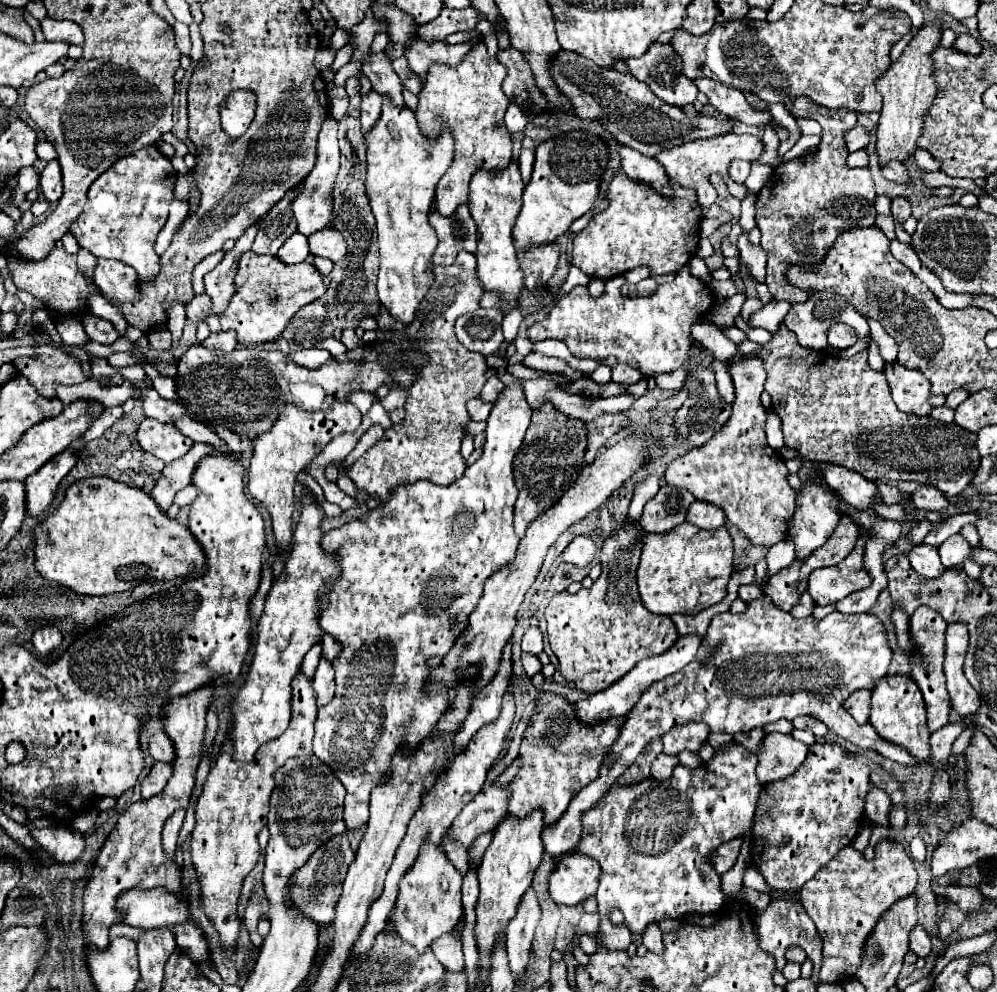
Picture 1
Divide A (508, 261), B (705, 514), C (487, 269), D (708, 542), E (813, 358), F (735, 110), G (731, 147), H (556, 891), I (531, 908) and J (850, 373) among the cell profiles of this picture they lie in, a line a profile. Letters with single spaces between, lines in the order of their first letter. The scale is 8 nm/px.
A C
B
D
E J
F
G
H
I

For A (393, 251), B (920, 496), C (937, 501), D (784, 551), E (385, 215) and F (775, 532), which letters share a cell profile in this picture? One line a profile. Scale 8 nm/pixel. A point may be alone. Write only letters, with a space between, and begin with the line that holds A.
A E
B C
D
F

